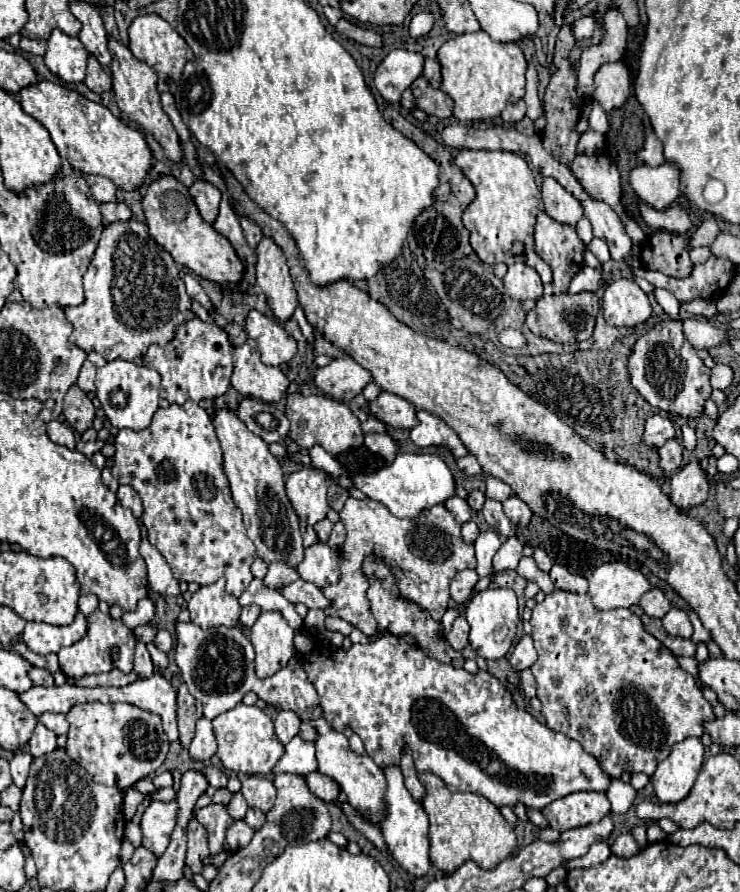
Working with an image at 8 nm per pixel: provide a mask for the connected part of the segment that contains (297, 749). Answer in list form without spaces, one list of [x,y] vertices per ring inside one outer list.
[[[299,735],[293,737],[285,745],[285,755],[277,761],[275,773],[299,773],[299,775],[309,775],[317,771],[317,761],[315,761],[315,745],[311,741],[301,739]]]

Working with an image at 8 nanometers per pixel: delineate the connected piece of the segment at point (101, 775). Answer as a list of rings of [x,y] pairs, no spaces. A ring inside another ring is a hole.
[[[87,703],[75,705],[67,713],[71,723],[65,751],[77,761],[95,783],[129,789],[143,777],[151,777],[169,751],[169,739],[161,727],[161,717],[129,703]]]

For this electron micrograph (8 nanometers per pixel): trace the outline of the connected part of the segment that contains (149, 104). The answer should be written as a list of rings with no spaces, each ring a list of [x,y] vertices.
[[[109,37],[109,51],[113,55],[113,61],[109,65],[111,77],[113,77],[113,93],[115,93],[115,101],[117,101],[119,109],[121,109],[121,113],[125,113],[131,121],[135,121],[143,131],[153,133],[153,137],[163,145],[165,155],[171,161],[181,161],[181,155],[183,153],[181,153],[179,137],[177,137],[177,131],[173,129],[169,117],[165,115],[165,111],[161,107],[155,71],[147,63],[135,59],[133,53],[123,43],[119,43],[113,37]]]

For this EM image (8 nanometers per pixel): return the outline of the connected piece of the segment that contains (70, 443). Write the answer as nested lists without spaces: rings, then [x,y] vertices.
[[[49,421],[47,423],[47,437],[51,441],[55,441],[57,445],[67,447],[67,449],[75,449],[75,445],[77,445],[73,429],[61,421]]]

